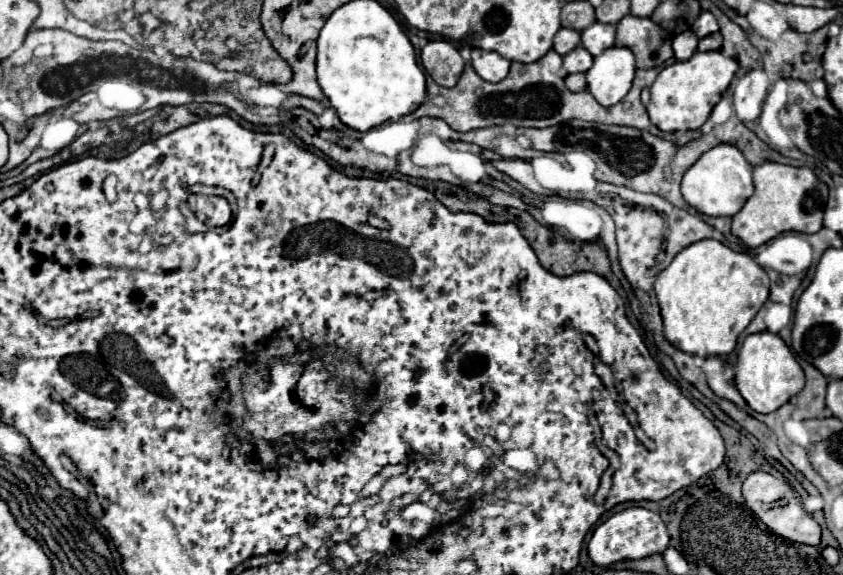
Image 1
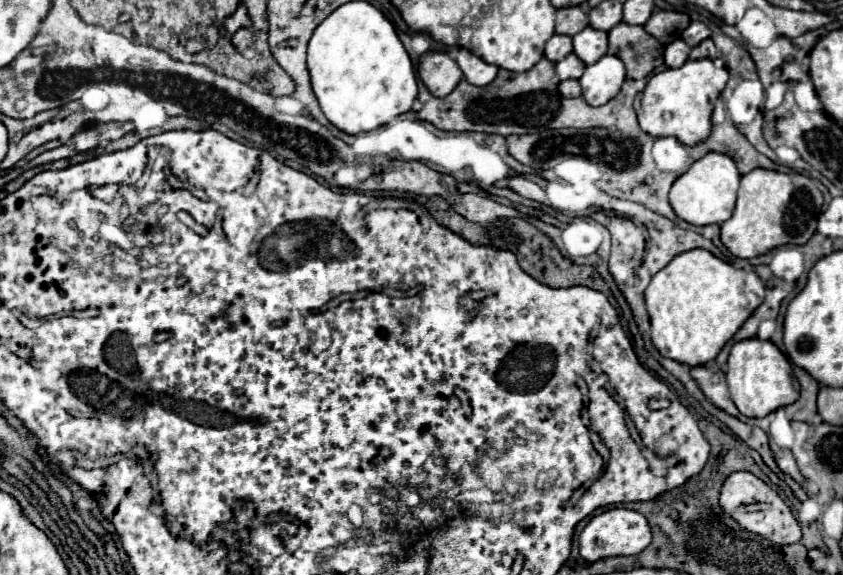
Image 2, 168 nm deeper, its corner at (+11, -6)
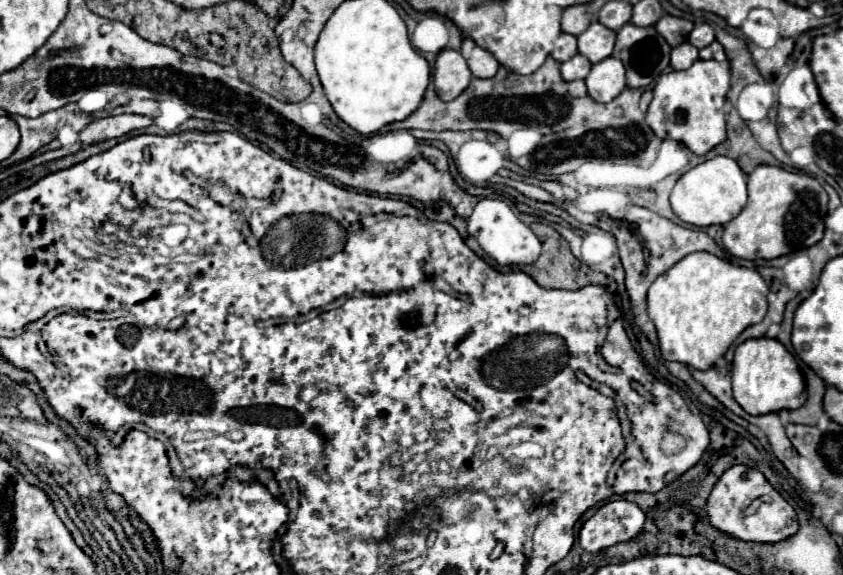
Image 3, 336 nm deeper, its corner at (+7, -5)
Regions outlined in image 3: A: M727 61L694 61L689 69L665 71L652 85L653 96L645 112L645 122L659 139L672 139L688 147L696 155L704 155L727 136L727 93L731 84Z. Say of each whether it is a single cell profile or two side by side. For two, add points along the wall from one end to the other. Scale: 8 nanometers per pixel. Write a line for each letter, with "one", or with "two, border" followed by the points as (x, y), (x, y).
A: one

